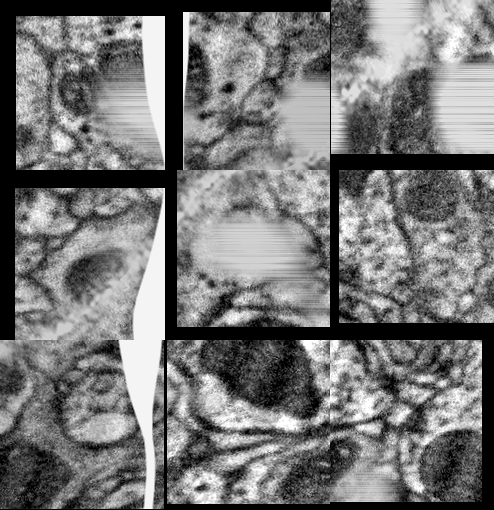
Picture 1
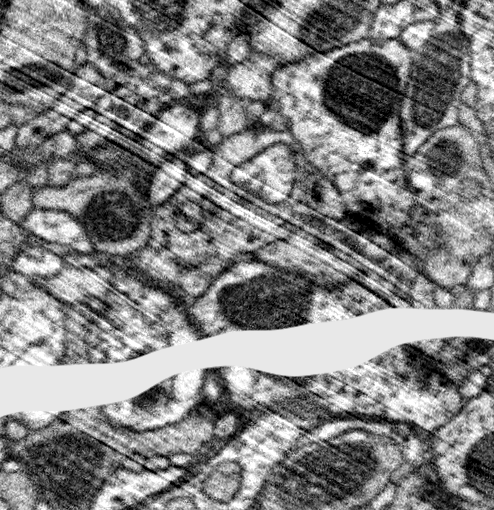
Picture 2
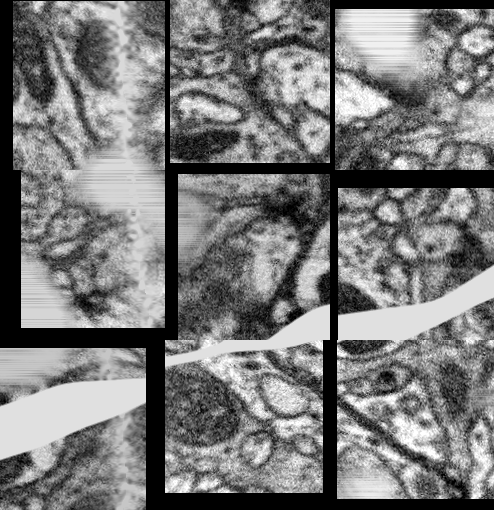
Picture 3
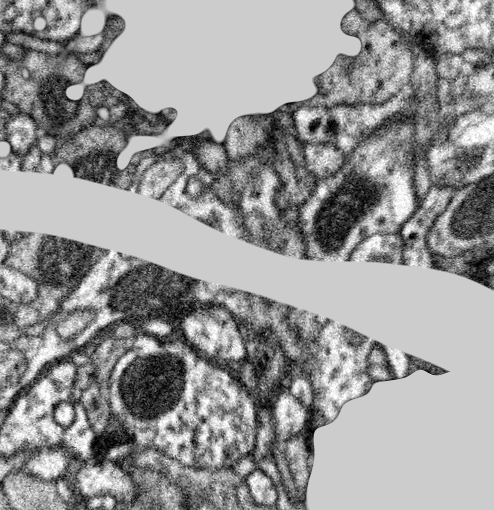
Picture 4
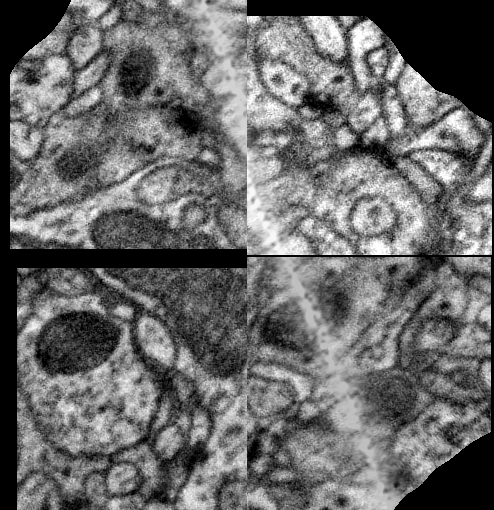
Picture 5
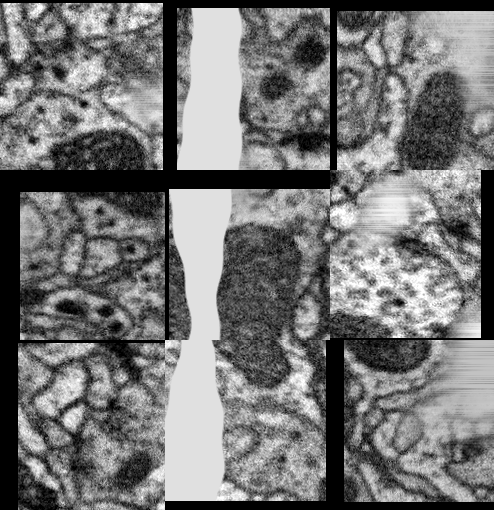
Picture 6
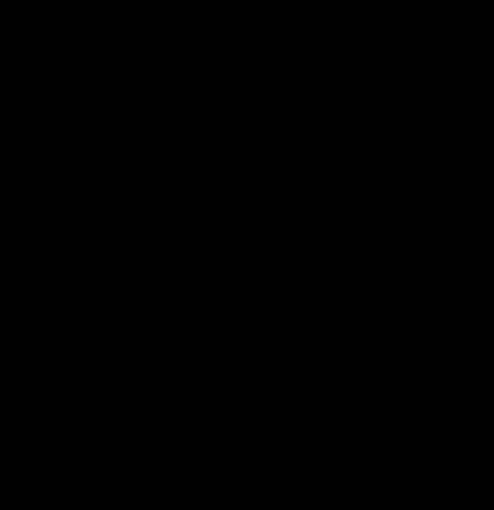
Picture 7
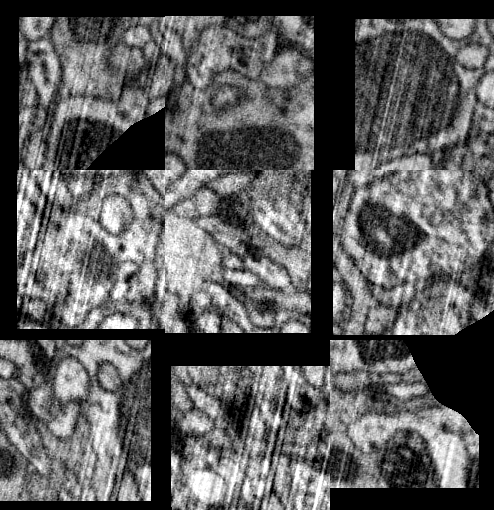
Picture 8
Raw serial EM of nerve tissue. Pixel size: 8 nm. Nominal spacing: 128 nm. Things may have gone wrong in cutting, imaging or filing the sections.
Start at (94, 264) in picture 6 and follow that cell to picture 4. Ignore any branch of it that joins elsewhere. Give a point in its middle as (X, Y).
(324, 161)

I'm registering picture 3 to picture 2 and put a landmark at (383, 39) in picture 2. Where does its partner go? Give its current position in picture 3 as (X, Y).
(80, 5)

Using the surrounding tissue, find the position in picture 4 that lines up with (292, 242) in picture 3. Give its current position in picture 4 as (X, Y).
(217, 347)

